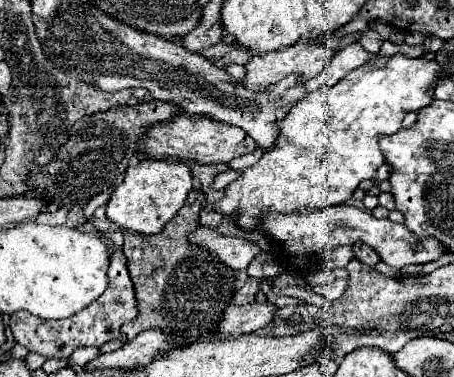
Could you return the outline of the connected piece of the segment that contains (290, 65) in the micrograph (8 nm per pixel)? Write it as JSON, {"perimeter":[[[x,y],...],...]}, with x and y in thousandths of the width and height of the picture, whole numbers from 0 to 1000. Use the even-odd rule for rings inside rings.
{"perimeter":[[[681,111],[681,117],[650,117],[650,122],[637,122],[637,127],[615,133],[615,138],[593,138],[584,149],[562,149],[544,170],[544,202],[535,212],[535,228],[544,239],[557,239],[557,244],[584,244],[597,223],[619,218],[637,196],[659,196],[659,218],[685,212],[689,202],[698,202],[703,191],[711,191],[725,175],[733,143],[738,138],[725,133],[720,122],[698,117],[698,111]]]}

